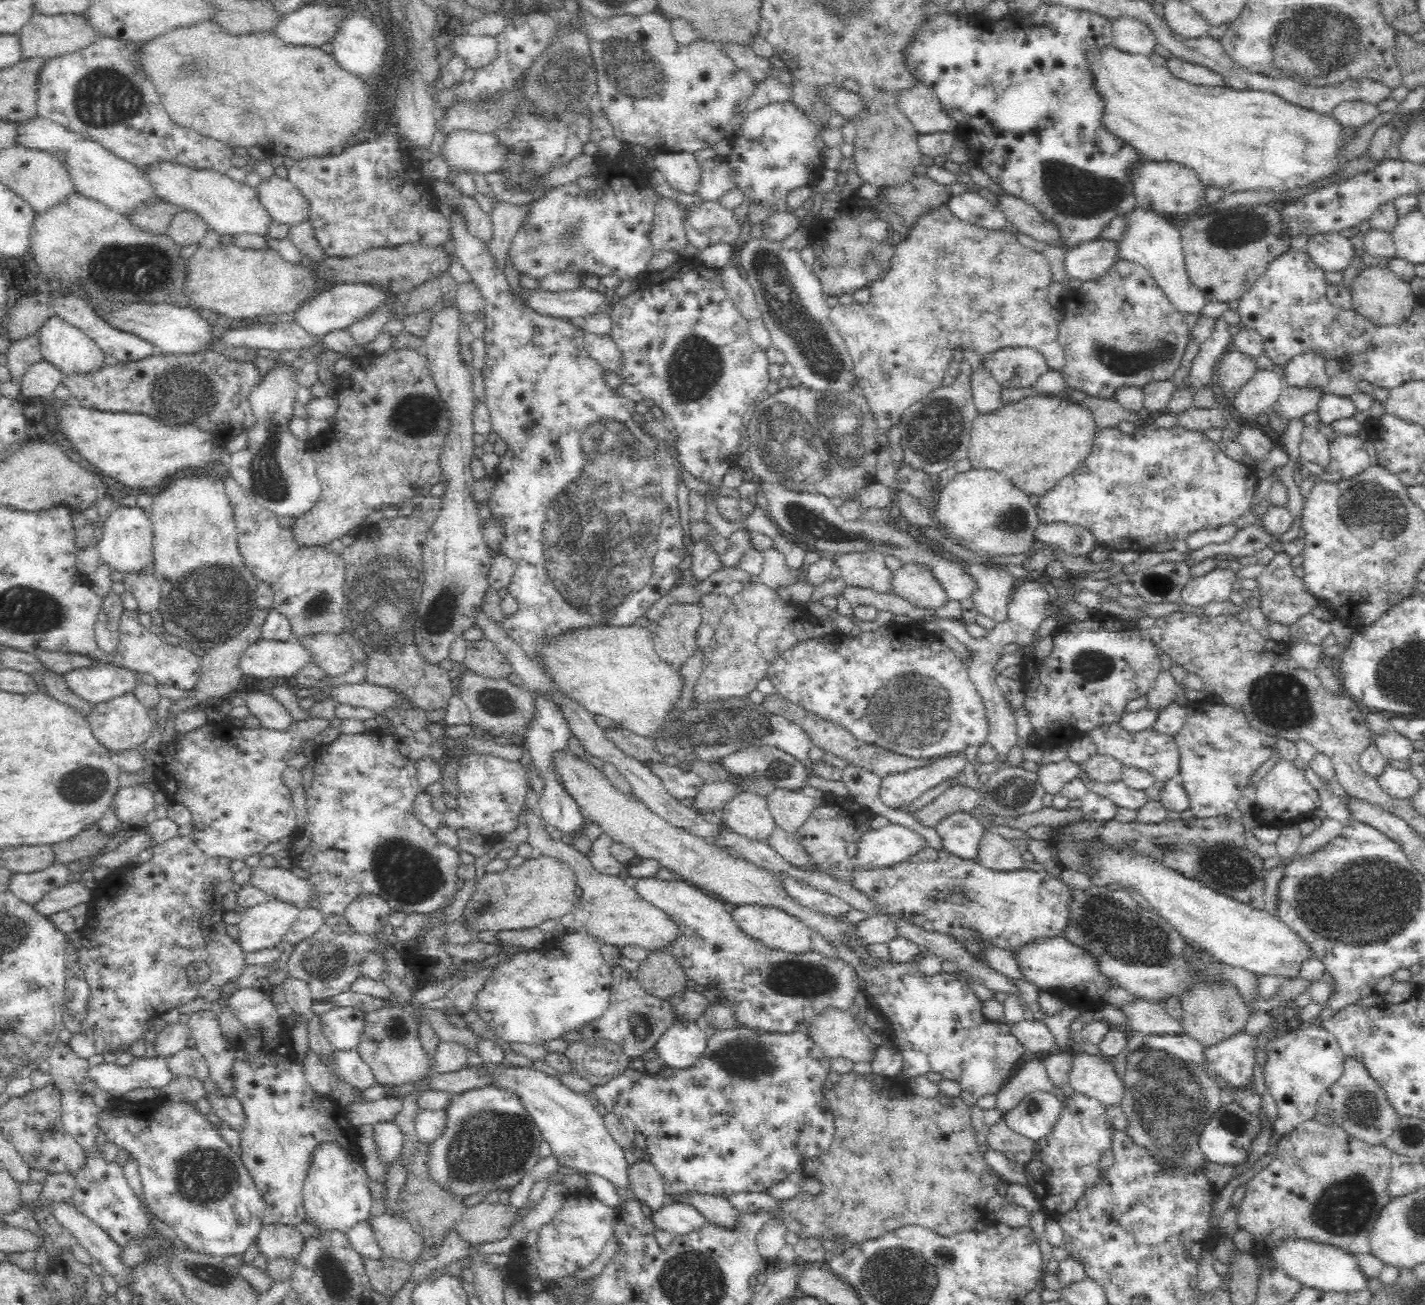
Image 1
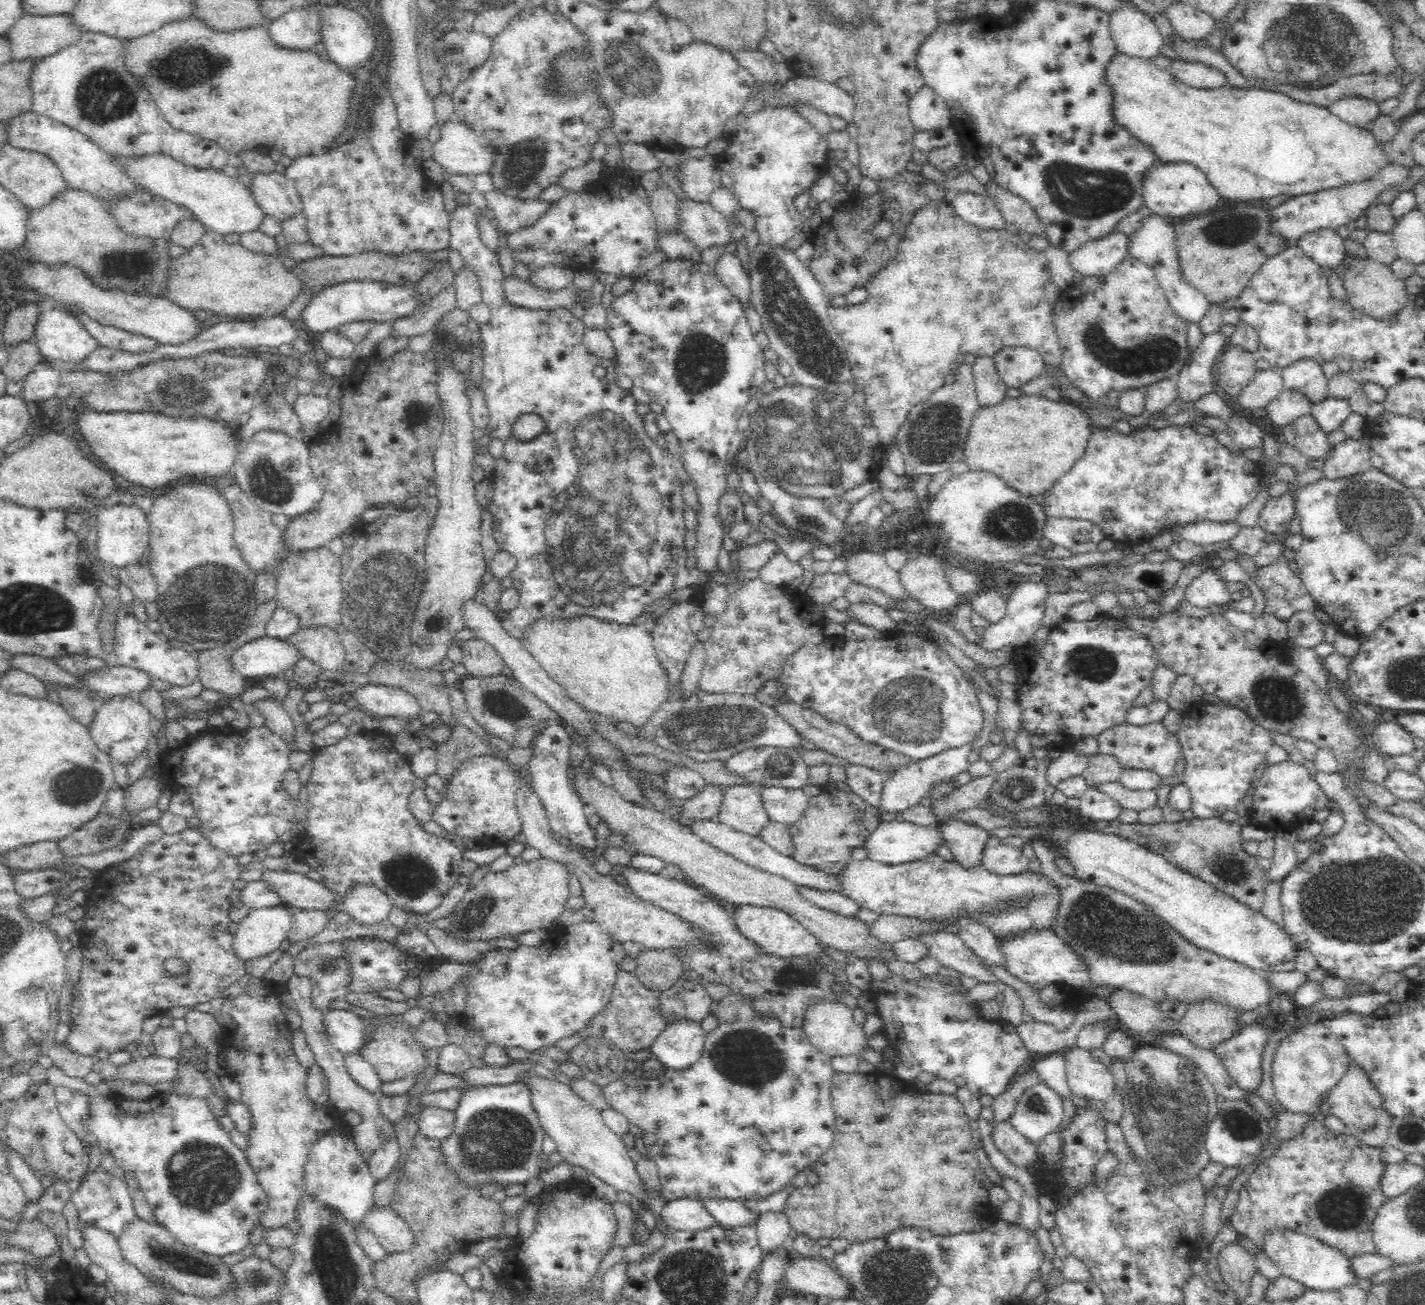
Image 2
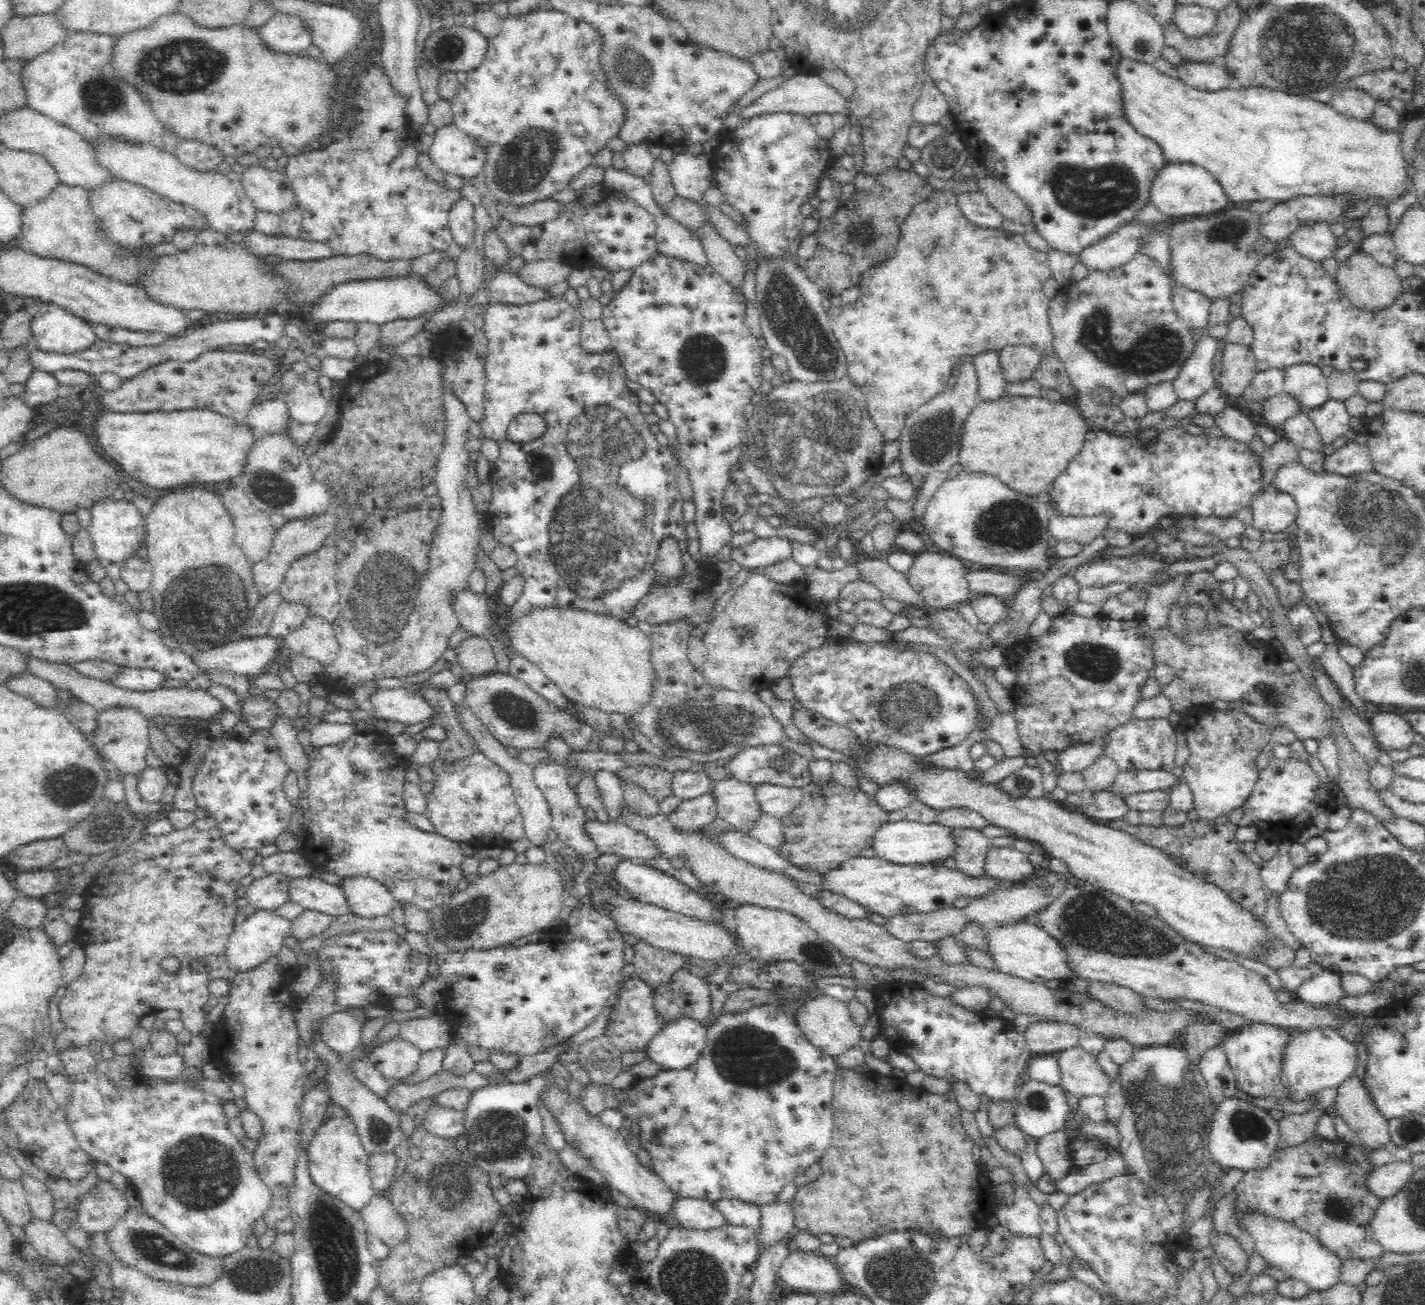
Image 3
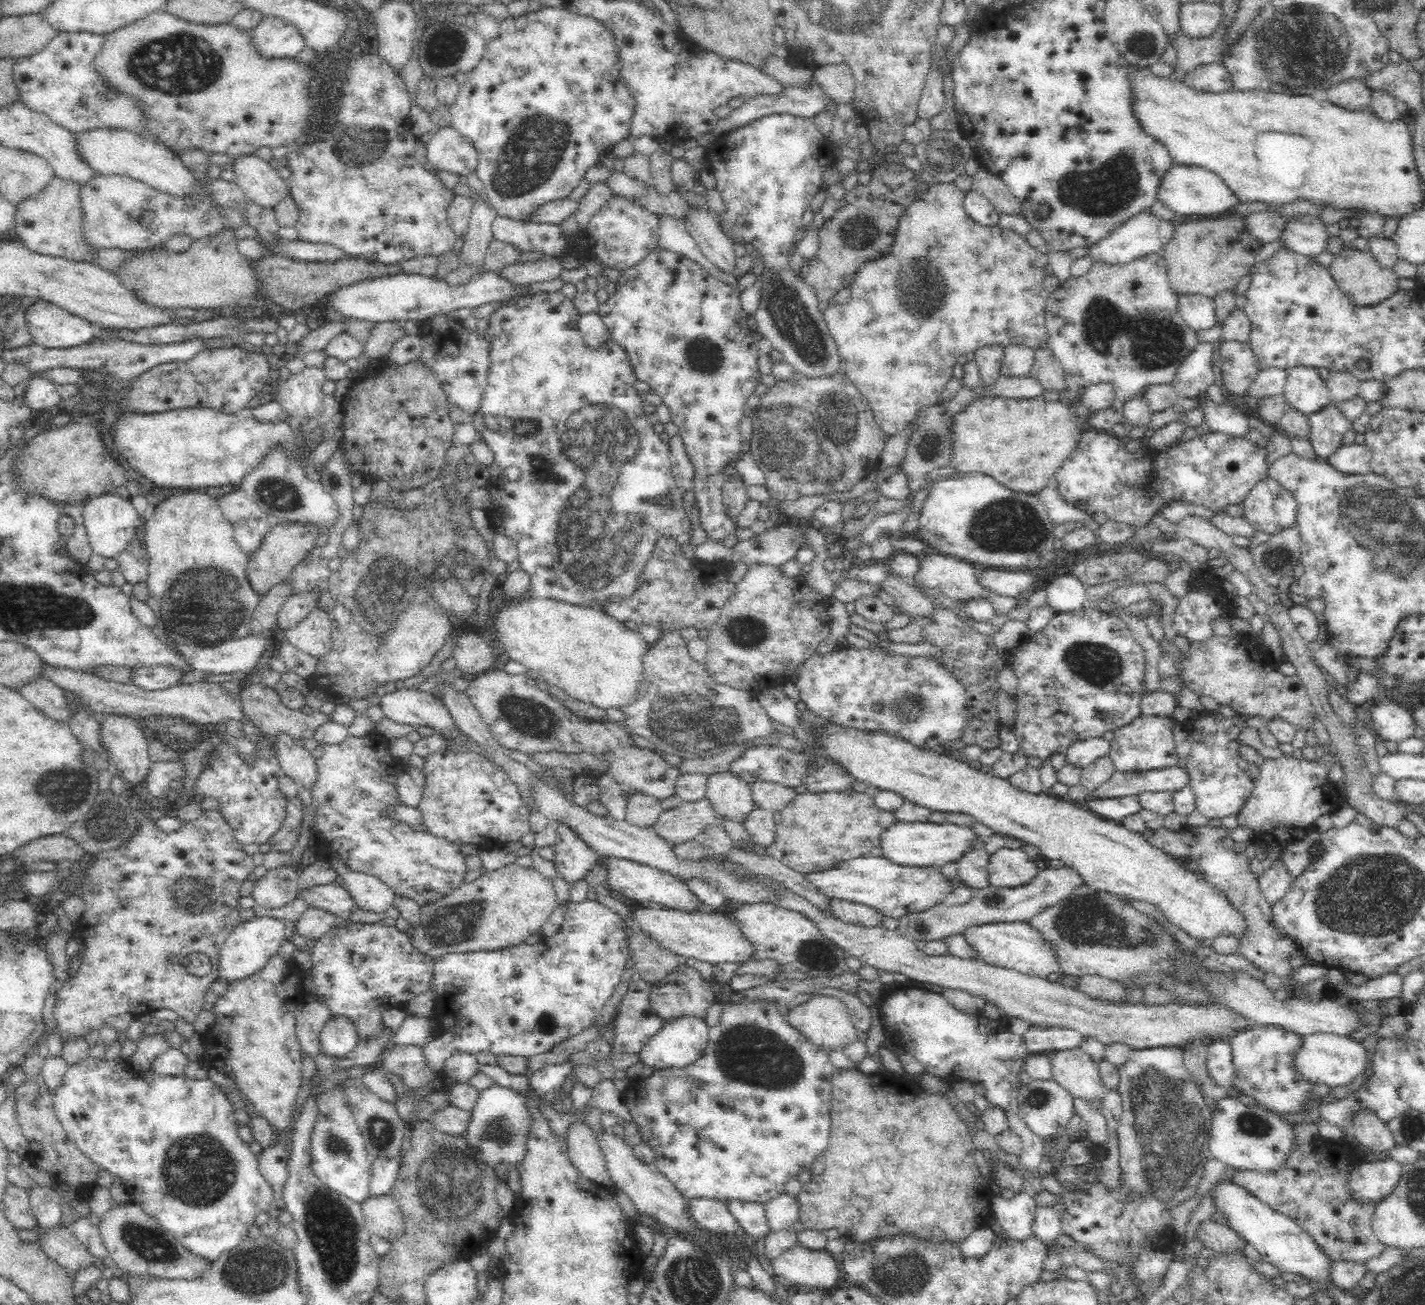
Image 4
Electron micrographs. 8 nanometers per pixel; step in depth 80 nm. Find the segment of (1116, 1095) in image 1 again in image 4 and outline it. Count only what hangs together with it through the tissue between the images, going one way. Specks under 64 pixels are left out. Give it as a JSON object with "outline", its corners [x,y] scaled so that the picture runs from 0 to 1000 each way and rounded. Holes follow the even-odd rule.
{"outline":[[[757,802],[734,805],[738,827],[754,841],[773,843],[777,835],[773,831],[771,816]]]}

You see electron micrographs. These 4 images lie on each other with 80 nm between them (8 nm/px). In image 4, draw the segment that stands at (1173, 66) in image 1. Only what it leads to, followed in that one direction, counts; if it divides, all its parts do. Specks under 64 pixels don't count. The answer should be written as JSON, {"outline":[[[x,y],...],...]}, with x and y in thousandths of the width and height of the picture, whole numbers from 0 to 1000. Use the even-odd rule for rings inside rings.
{"outline":[[[858,48],[841,51],[831,58],[830,63],[838,69],[851,72],[865,67],[863,56]]]}

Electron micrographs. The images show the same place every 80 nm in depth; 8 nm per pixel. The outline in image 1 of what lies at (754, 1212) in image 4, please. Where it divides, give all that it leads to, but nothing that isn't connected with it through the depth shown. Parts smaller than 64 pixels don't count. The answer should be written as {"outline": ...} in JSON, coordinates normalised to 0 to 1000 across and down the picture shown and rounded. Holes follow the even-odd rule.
{"outline":[[[484,915],[484,916],[477,916],[476,920],[472,920],[467,916],[466,923],[470,923],[472,920],[484,920],[488,924],[497,934],[497,936],[504,938],[514,943],[521,934],[519,927],[512,921],[511,917],[495,915]]]}

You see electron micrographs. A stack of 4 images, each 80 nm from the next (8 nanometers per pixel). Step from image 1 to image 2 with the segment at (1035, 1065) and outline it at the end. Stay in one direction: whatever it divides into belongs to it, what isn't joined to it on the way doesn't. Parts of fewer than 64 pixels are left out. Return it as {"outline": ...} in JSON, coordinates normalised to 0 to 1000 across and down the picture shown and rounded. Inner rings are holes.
{"outline":[[[720,821],[718,825],[712,827],[712,828],[708,831],[708,834],[706,834],[705,838],[698,841],[697,845],[695,846],[698,861],[707,859],[709,854],[712,851],[717,836],[721,832],[728,831],[728,829],[731,828],[728,828],[726,822]]]}

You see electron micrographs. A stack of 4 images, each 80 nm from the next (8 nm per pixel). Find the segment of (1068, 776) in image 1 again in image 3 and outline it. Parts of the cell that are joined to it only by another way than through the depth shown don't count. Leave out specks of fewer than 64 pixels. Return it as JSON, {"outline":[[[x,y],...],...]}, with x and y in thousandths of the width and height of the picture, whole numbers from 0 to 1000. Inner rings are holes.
{"outline":[[[769,568],[756,569],[742,577],[742,583],[739,591],[740,593],[744,591],[759,591],[773,579],[775,579],[775,569]]]}

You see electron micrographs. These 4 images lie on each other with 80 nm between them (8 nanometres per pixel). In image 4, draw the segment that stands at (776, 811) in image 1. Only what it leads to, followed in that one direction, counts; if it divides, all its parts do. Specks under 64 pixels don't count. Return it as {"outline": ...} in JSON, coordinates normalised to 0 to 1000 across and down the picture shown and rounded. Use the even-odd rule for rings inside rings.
{"outline":[[[528,598],[526,603],[530,616],[541,621],[551,618],[559,608],[557,603],[552,603],[540,598]]]}

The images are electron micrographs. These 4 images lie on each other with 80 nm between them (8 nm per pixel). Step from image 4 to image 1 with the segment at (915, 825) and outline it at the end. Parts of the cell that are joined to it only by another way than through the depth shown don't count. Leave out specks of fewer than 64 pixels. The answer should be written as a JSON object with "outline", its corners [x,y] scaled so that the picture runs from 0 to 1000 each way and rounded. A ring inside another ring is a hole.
{"outline":[[[622,629],[621,632],[618,634],[612,635],[604,642],[604,645],[601,646],[602,653],[598,658],[598,661],[601,664],[602,663],[604,664],[625,664],[627,662],[639,658],[639,656],[641,656],[641,654],[644,654],[647,651],[650,651],[651,648],[650,642],[644,640],[644,638],[636,634],[634,632]]]}

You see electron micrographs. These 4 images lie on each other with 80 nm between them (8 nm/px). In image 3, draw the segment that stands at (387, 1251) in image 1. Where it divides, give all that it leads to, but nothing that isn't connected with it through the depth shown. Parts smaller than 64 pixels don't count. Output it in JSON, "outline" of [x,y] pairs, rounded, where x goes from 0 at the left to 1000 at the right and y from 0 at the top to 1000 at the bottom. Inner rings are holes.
{"outline":[[[263,914],[253,927],[258,946],[269,951],[272,956],[275,956],[286,946],[286,939],[282,932],[276,925],[274,916],[267,916]]]}

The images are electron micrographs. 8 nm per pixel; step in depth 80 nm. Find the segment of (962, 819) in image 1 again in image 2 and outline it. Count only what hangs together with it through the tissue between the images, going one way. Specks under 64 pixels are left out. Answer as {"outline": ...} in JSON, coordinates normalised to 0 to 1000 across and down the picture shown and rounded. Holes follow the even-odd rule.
{"outline":[[[668,628],[661,633],[661,640],[663,641],[664,648],[667,650],[670,661],[675,665],[682,667],[690,664],[689,656],[695,641],[693,636]]]}

